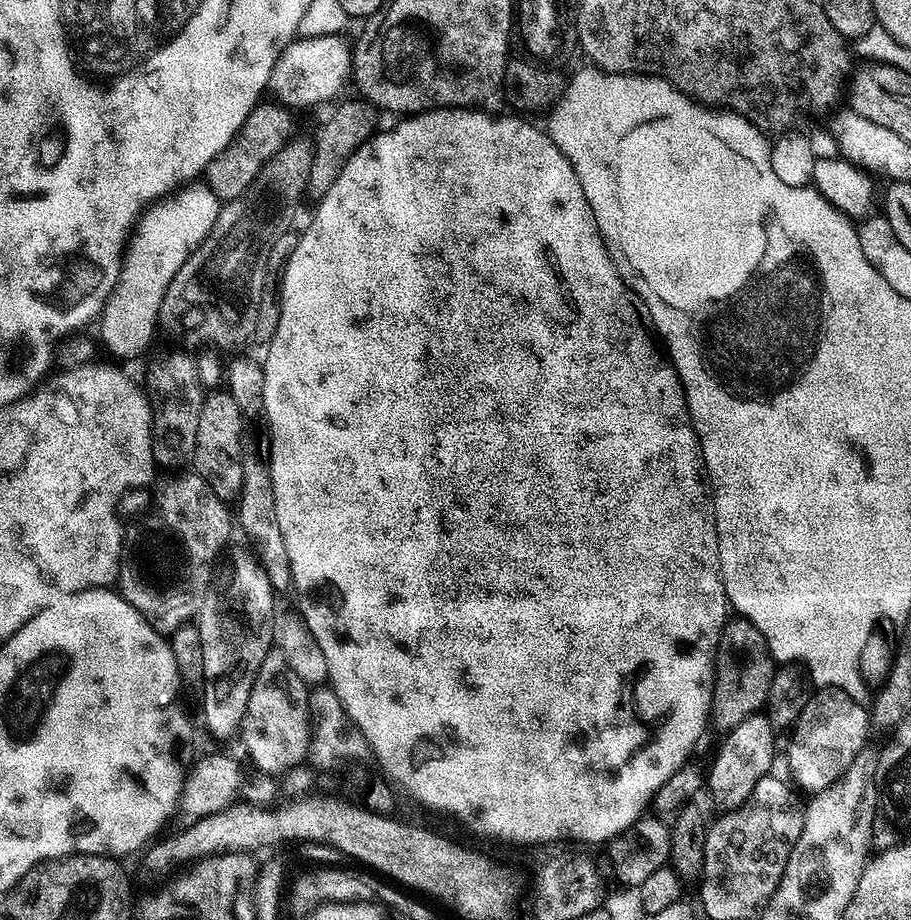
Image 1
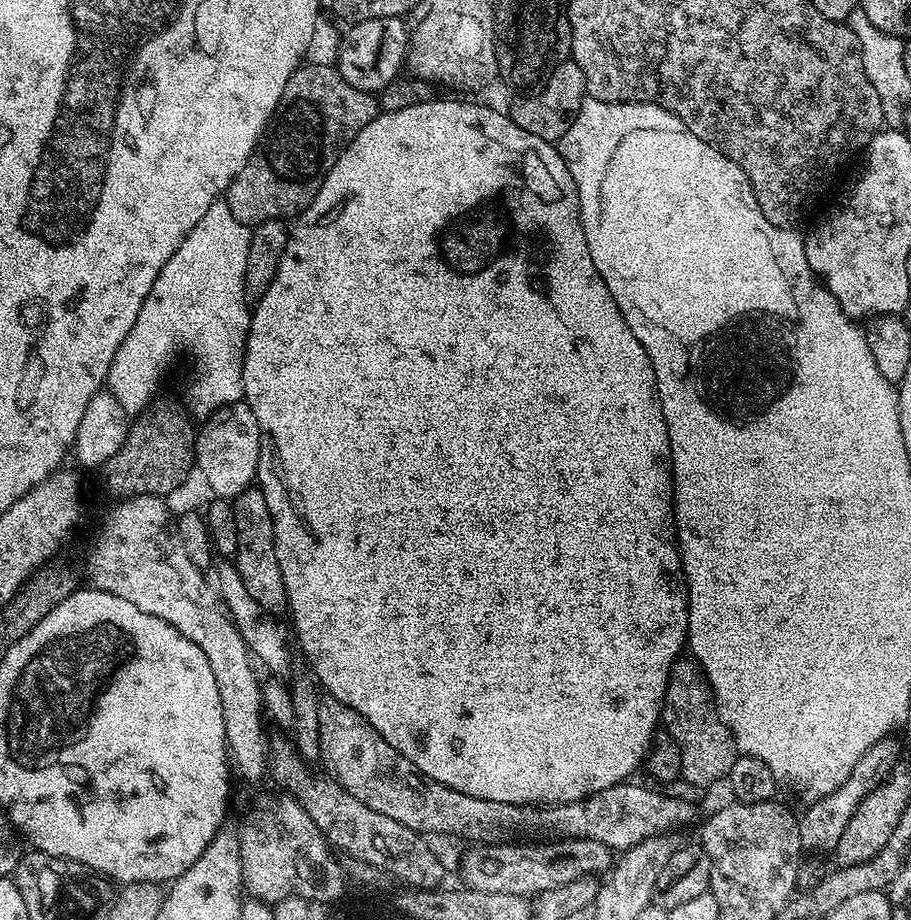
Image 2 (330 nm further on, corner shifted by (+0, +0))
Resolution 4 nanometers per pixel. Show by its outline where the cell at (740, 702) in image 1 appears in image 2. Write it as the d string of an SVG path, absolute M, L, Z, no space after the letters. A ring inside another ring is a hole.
M681 655L674 661L666 682L664 706L660 710L660 718L667 735L678 746L682 754L683 783L712 784L715 780L723 781L734 766L738 749L732 731L722 722L716 712L716 704L712 701L712 689L704 676L700 663L691 655Z

